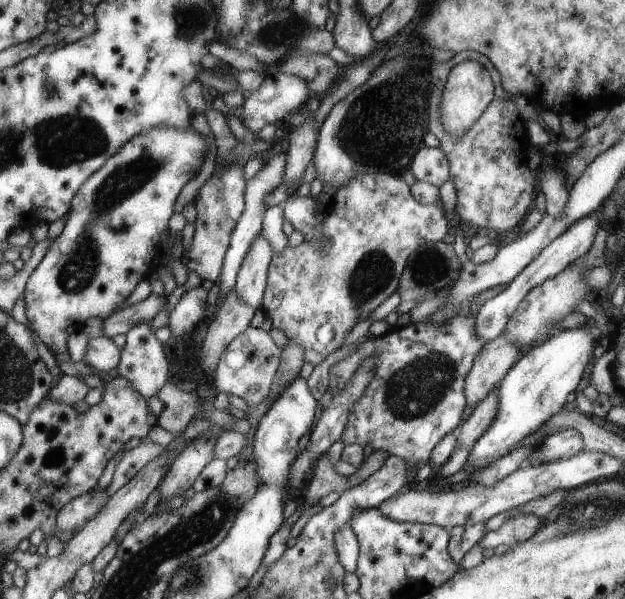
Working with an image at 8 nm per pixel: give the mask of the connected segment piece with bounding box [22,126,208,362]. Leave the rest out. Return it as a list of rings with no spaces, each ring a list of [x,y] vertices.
[[[166,126],[155,127],[144,133],[139,133],[137,136],[130,138],[130,141],[119,146],[119,149],[115,150],[115,154],[111,154],[111,157],[107,158],[106,163],[94,174],[91,174],[91,177],[87,178],[80,186],[78,192],[74,195],[74,199],[71,201],[70,209],[67,210],[67,220],[65,220],[63,230],[61,230],[59,236],[51,242],[49,250],[45,252],[39,264],[35,266],[35,270],[33,270],[31,275],[27,278],[22,293],[25,302],[24,307],[27,324],[29,328],[37,334],[39,342],[42,342],[53,354],[55,361],[59,360],[59,362],[65,362],[70,358],[66,348],[66,337],[69,330],[80,328],[91,317],[98,317],[99,319],[110,317],[111,314],[120,310],[119,307],[123,304],[123,300],[132,293],[137,286],[137,282],[139,282],[139,280],[145,280],[145,270],[149,272],[149,266],[153,264],[153,258],[161,256],[160,252],[155,252],[155,250],[157,250],[159,234],[161,234],[165,228],[168,228],[167,220],[169,220],[169,216],[173,214],[173,200],[177,198],[179,190],[183,188],[185,183],[197,174],[201,164],[203,164],[205,156],[207,156],[207,147],[208,144],[205,143],[204,138],[199,133],[196,133],[193,128],[182,131],[181,129],[174,129]]]

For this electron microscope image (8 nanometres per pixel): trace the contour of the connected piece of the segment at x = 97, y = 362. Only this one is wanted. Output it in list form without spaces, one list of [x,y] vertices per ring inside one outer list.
[[[99,336],[88,340],[83,362],[99,372],[109,371],[118,366],[121,354],[122,349],[117,348],[109,338]]]

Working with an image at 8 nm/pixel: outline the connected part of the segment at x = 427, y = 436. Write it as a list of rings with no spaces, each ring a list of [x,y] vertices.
[[[460,312],[447,326],[429,326],[427,322],[410,323],[407,326],[391,327],[380,336],[369,336],[363,340],[355,352],[341,358],[329,368],[329,390],[333,395],[339,394],[341,388],[354,377],[362,361],[375,354],[375,370],[373,378],[361,392],[357,402],[349,408],[347,424],[343,428],[341,440],[343,444],[359,444],[364,447],[371,443],[373,450],[387,450],[389,455],[399,456],[409,468],[419,466],[421,462],[430,462],[431,449],[447,434],[454,431],[462,422],[463,410],[466,408],[466,396],[463,386],[475,358],[482,351],[482,340],[475,335],[475,315],[466,316]]]

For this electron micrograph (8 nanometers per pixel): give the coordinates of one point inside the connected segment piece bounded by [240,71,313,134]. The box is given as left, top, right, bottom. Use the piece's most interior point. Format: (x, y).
(278, 93)

